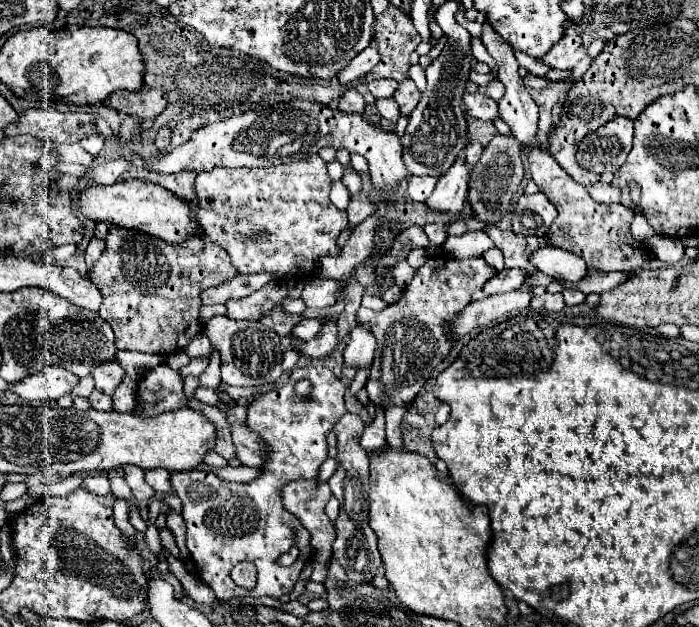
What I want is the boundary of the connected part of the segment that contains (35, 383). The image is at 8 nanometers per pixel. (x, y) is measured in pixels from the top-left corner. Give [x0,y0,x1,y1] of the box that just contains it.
[10,367,78,401]

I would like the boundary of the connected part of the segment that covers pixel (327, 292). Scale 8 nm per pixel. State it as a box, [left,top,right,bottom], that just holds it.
[302,277,338,307]

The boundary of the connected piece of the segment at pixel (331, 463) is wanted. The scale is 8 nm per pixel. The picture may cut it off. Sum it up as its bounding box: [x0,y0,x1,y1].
[318,457,337,482]

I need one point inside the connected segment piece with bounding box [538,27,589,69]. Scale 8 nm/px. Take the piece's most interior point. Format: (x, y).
(565, 54)

